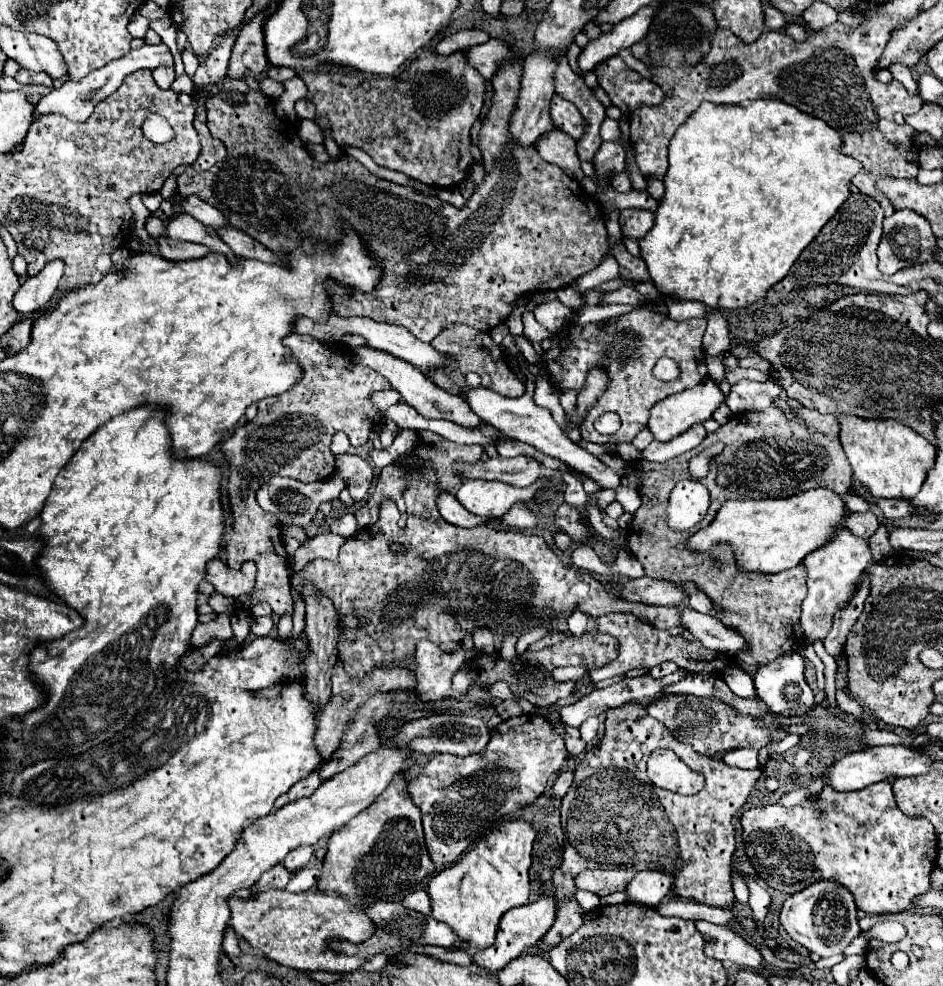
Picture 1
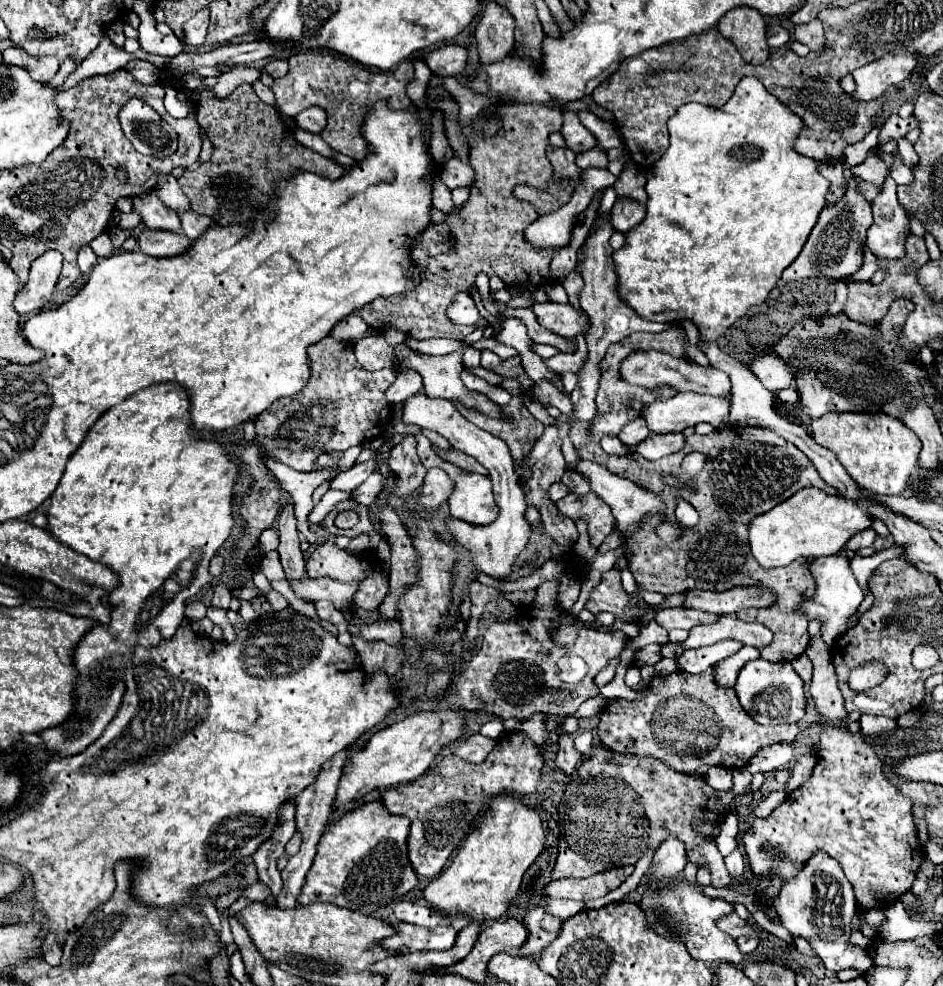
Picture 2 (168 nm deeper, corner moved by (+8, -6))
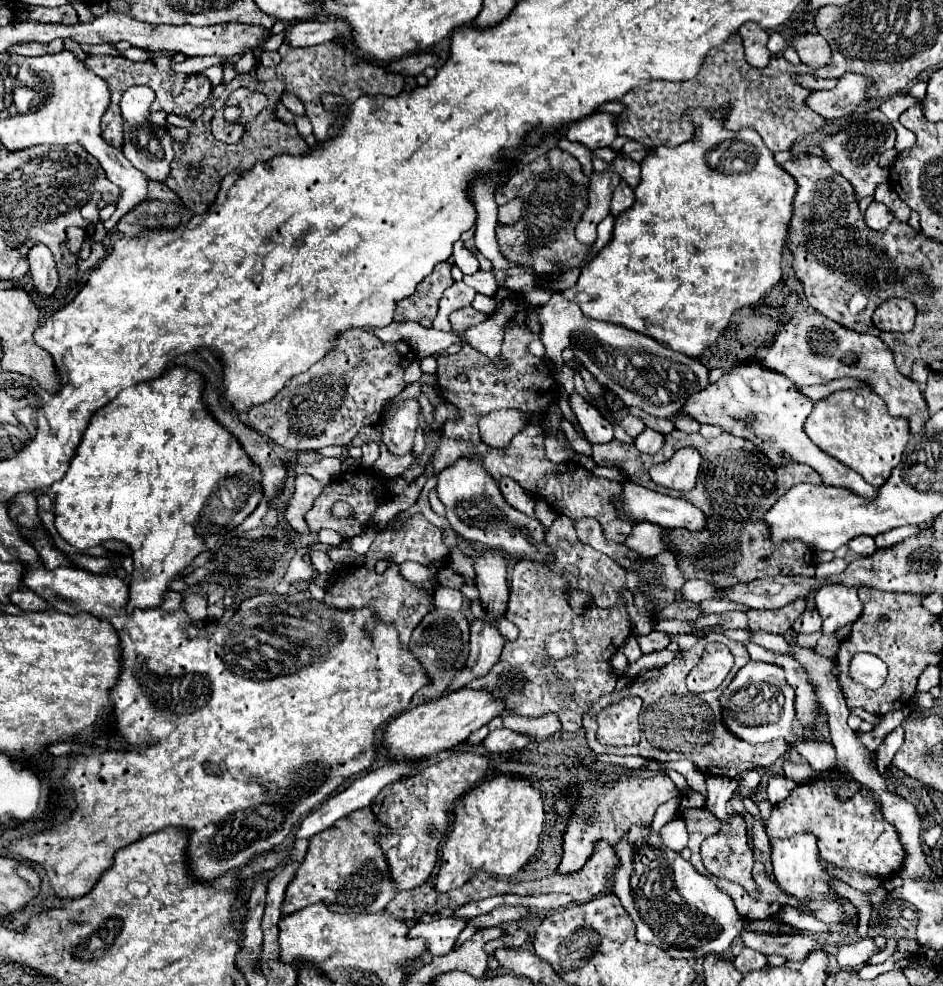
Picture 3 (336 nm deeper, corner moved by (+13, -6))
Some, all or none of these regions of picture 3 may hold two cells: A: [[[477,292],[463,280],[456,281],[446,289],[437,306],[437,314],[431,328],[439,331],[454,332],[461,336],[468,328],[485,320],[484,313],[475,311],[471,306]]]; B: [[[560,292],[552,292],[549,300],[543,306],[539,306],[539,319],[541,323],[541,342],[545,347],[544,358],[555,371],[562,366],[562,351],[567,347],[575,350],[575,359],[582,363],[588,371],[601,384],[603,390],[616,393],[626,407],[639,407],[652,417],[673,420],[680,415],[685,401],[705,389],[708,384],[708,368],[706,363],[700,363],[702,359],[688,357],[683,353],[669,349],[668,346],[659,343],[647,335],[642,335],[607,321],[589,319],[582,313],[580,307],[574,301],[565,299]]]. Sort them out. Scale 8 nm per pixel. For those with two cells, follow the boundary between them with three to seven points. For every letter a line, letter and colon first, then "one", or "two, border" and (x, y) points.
A: two, border (470, 306), (457, 308), (449, 316), (448, 320), (452, 330)
B: one

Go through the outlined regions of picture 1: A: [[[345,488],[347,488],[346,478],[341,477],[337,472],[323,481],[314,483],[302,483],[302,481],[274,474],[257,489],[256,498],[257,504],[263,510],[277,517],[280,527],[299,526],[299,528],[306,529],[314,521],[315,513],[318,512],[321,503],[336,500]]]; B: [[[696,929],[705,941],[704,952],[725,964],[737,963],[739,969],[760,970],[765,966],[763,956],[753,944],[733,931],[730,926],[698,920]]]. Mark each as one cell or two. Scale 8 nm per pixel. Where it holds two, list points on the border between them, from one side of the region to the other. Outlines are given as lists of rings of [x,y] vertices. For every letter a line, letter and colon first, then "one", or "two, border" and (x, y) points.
A: one
B: one

